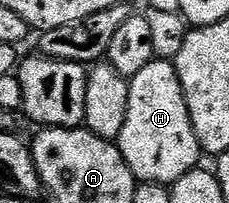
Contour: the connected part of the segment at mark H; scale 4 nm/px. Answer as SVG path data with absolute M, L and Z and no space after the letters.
M154 59L146 63L146 67L129 80L128 90L130 103L126 123L118 138L124 162L137 182L149 181L171 187L175 181L182 179L182 175L197 168L202 158L175 64L168 59Z

